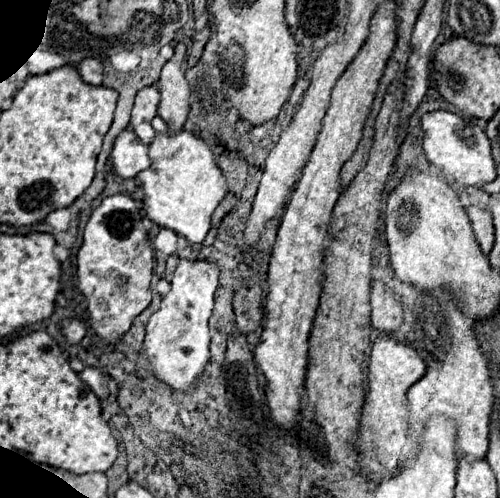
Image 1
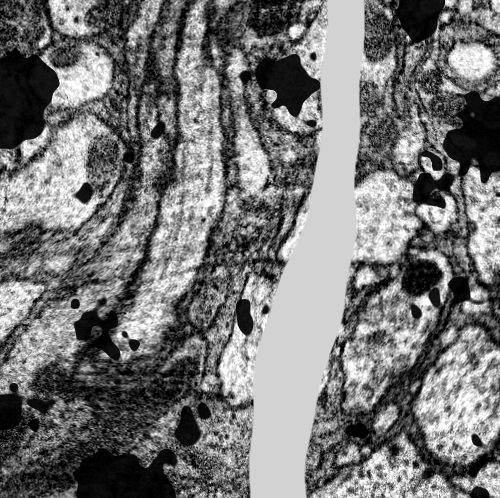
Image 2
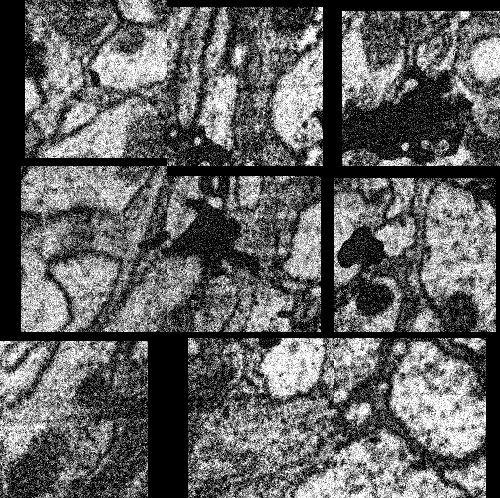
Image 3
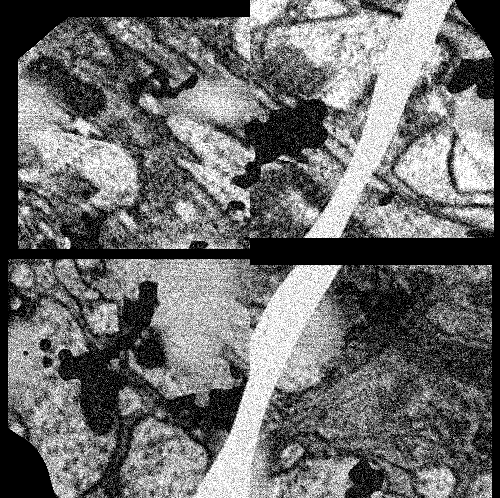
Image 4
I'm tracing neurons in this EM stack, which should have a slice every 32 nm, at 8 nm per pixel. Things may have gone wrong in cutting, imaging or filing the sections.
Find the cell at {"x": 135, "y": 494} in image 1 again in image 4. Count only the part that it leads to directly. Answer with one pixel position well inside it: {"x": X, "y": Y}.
{"x": 434, "y": 484}

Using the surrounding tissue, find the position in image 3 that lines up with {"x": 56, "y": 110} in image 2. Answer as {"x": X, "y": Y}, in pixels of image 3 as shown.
{"x": 110, "y": 90}

